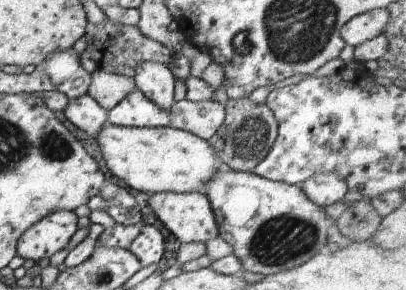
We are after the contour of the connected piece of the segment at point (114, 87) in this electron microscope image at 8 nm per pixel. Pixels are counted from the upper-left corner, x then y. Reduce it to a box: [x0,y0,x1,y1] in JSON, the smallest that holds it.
[88,70,136,111]

